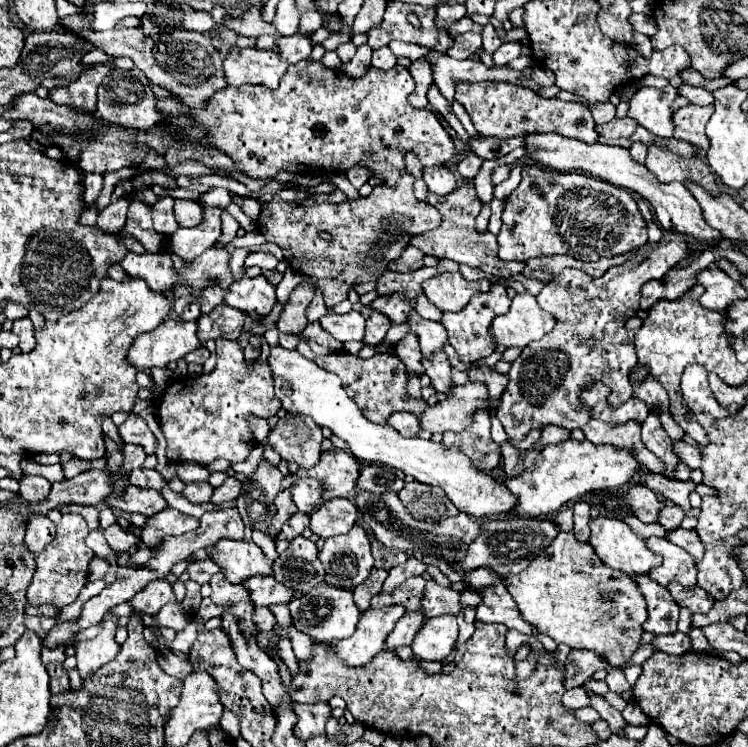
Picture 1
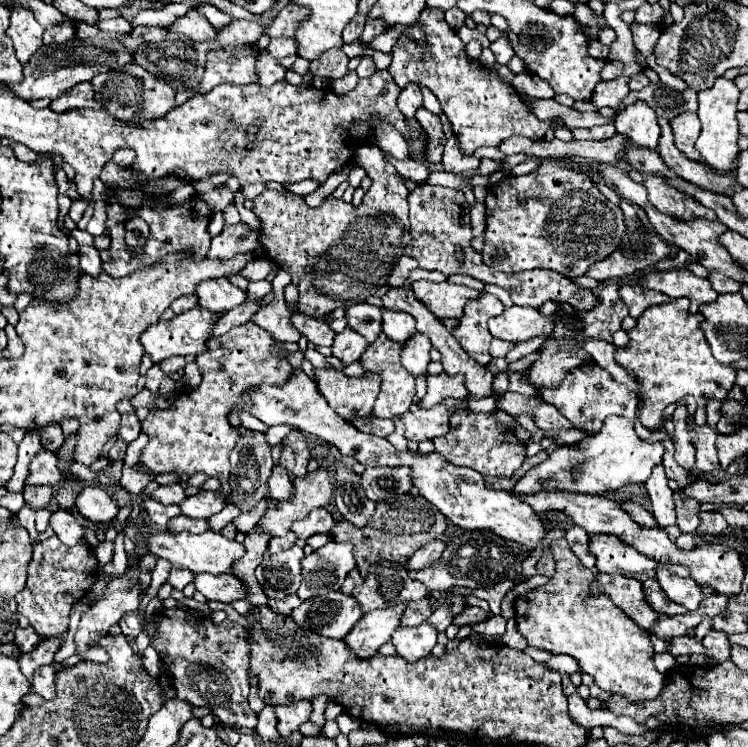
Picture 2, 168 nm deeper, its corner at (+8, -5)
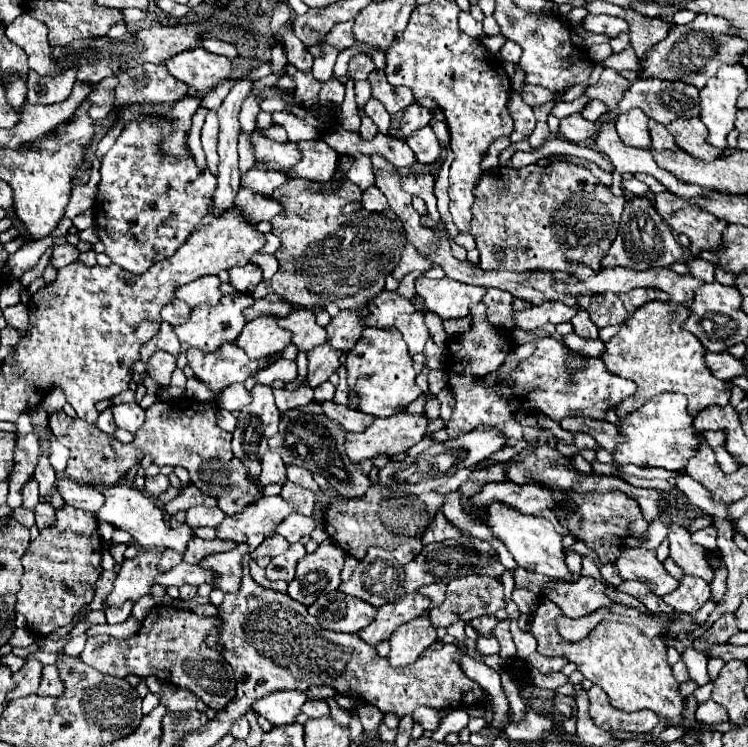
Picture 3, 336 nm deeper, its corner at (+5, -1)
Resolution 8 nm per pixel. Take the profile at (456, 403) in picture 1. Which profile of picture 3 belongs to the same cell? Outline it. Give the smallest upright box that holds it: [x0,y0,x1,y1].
[347,412,429,462]

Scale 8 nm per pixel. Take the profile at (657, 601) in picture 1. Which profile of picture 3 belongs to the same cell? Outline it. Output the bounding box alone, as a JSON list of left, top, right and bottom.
[545,576,615,618]

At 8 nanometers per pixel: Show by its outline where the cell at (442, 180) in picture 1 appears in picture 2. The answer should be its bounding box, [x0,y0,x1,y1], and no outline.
[392,158,428,184]

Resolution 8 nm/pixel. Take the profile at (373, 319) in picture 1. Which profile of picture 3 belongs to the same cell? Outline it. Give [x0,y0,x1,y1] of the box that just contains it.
[307,342,345,388]

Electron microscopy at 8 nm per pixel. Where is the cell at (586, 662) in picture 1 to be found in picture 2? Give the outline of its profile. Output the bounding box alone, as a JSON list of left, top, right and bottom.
[546,656,580,676]

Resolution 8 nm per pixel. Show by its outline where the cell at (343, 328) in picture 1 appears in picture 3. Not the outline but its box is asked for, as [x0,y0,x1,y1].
[279,308,327,350]

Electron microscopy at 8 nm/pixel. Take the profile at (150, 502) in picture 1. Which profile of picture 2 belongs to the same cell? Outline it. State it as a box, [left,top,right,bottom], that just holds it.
[76,486,118,522]

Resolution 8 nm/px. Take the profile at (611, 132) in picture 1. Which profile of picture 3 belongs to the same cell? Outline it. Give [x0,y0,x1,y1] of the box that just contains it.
[561,114,601,142]

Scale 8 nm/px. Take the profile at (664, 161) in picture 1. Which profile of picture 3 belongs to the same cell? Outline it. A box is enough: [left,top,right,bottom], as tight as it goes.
[655,192,727,256]

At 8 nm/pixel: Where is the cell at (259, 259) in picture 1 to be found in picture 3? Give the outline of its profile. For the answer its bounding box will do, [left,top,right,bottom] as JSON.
[229,264,263,294]

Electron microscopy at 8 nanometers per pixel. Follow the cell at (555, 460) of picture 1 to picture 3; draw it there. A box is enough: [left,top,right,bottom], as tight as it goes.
[613,394,699,470]

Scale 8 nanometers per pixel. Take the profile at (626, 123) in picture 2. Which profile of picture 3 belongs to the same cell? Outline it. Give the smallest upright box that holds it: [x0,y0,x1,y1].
[615,110,651,148]

